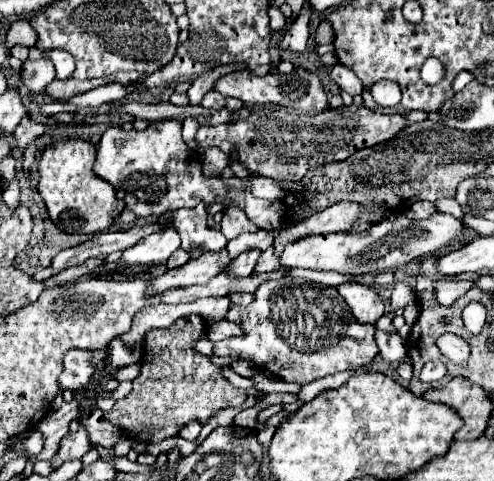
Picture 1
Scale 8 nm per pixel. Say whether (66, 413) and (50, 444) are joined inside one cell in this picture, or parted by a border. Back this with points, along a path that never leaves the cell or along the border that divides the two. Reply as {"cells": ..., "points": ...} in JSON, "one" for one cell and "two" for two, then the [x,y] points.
{"cells":"one","points":[[62,429]]}

